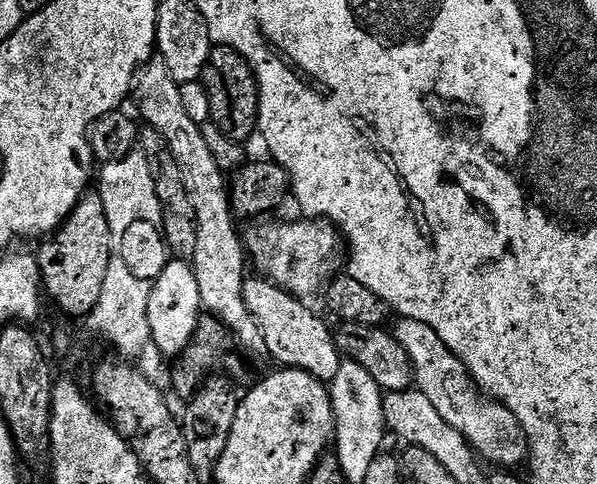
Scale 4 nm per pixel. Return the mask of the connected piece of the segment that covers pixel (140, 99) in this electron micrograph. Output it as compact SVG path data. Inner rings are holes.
M154 55L148 63L144 64L133 81L133 100L138 105L138 111L145 120L144 123L151 129L158 130L166 139L167 146L174 158L174 163L181 174L182 183L185 186L186 195L189 196L190 207L195 209L195 223L198 231L197 242L195 243L194 255L190 258L190 264L195 271L195 278L198 280L198 291L201 308L209 315L218 318L227 326L231 336L248 351L263 356L267 349L262 339L260 328L256 320L249 313L244 299L244 282L247 278L246 267L248 268L248 257L243 240L238 237L234 214L231 210L231 198L228 192L228 181L225 172L220 169L214 161L214 155L207 149L203 128L194 123L194 119L186 112L183 106L180 86L170 75L169 69L159 55Z

